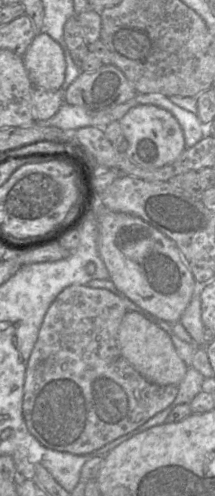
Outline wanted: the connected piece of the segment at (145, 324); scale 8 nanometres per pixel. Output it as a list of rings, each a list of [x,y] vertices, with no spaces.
[[[127,311],[118,330],[118,343],[123,357],[148,381],[157,385],[179,385],[187,365],[178,355],[169,335],[143,315]]]

